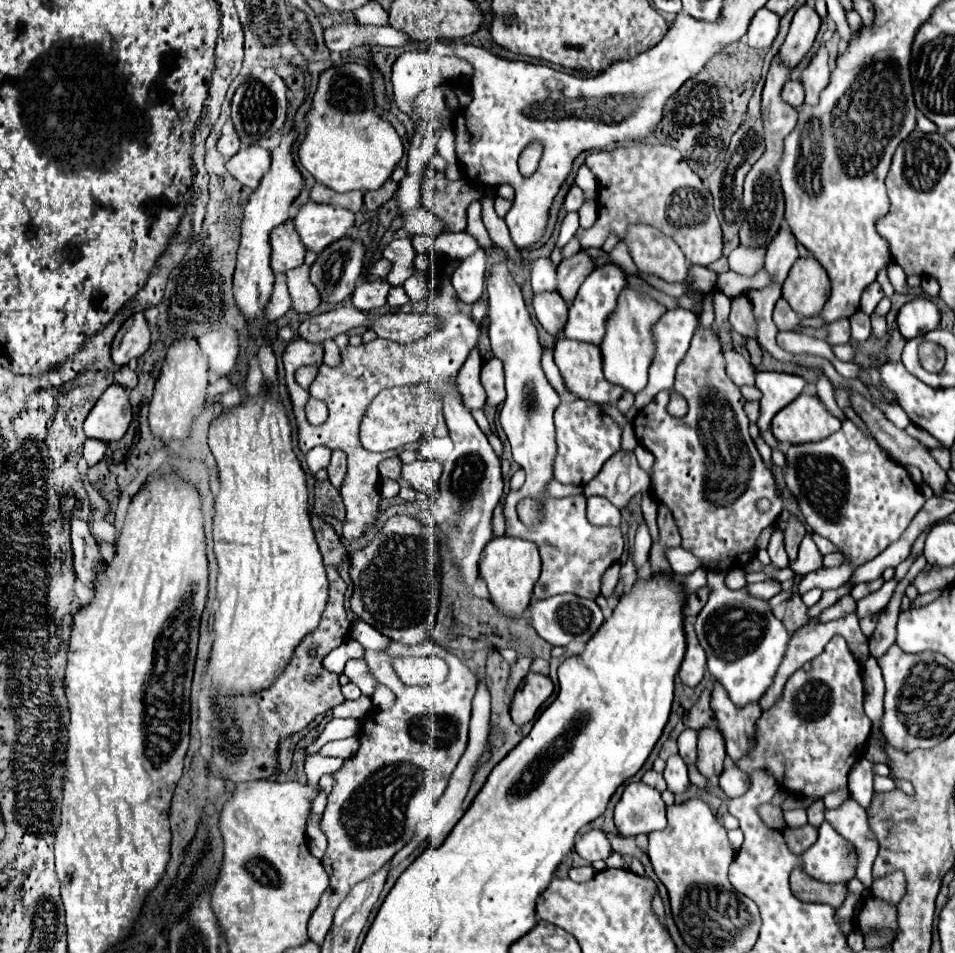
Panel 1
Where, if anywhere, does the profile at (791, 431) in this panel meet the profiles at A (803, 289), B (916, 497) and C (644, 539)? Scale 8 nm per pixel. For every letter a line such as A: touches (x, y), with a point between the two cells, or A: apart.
A: apart
B: touches (815, 440)
C: apart

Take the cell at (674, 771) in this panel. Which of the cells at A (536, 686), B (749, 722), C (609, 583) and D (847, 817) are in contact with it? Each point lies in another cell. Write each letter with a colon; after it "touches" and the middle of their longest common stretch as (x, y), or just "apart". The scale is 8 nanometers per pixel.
A: apart
B: apart
C: apart
D: apart

